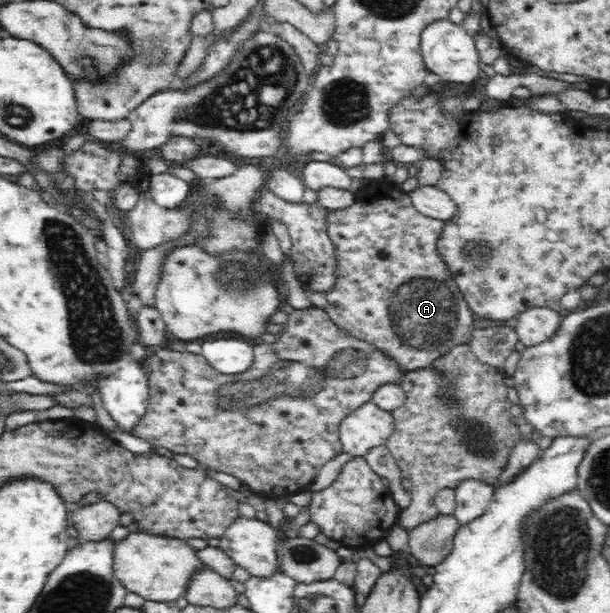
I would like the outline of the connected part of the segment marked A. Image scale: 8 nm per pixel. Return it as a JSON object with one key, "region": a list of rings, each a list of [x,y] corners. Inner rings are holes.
{"region":[[[384,179],[359,189],[355,203],[349,207],[326,213],[326,234],[334,243],[339,277],[335,287],[324,295],[328,301],[325,310],[341,329],[390,355],[404,371],[431,366],[452,347],[467,344],[474,331],[474,313],[439,255],[437,242],[443,223],[415,210],[407,193]]]}

